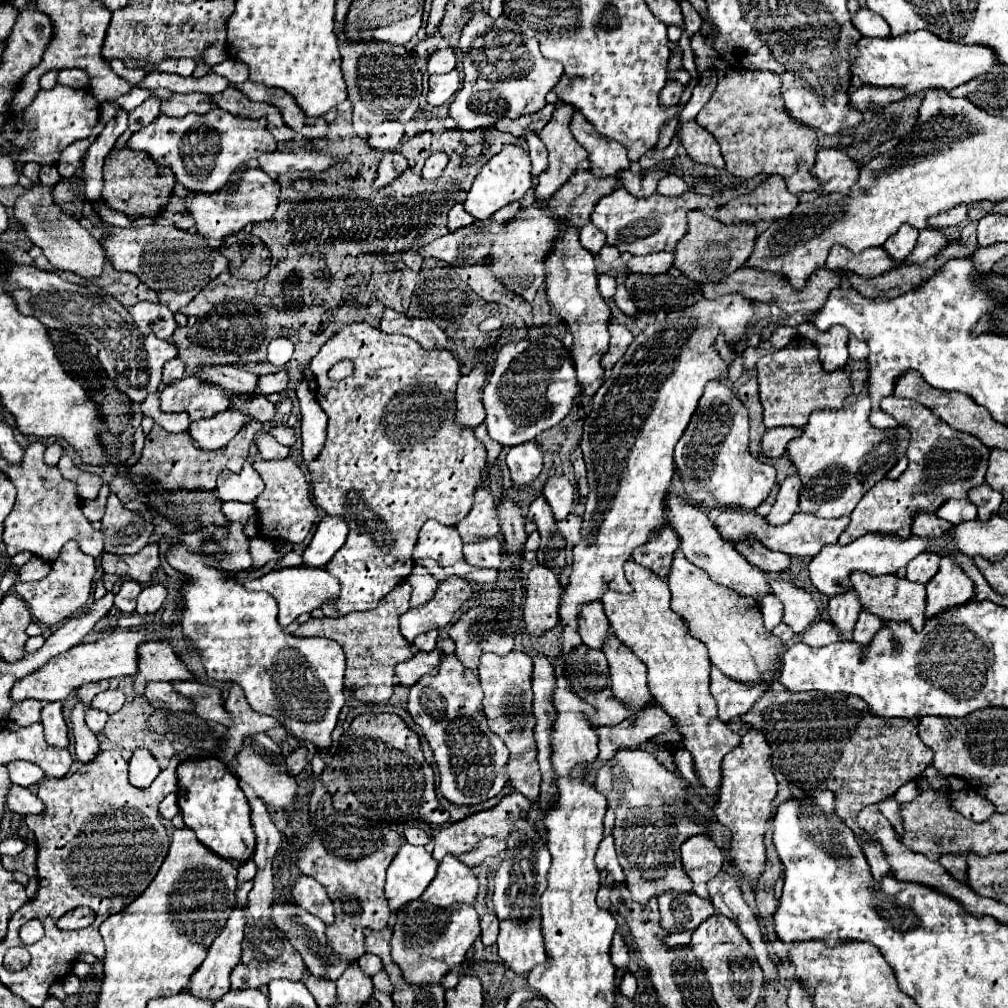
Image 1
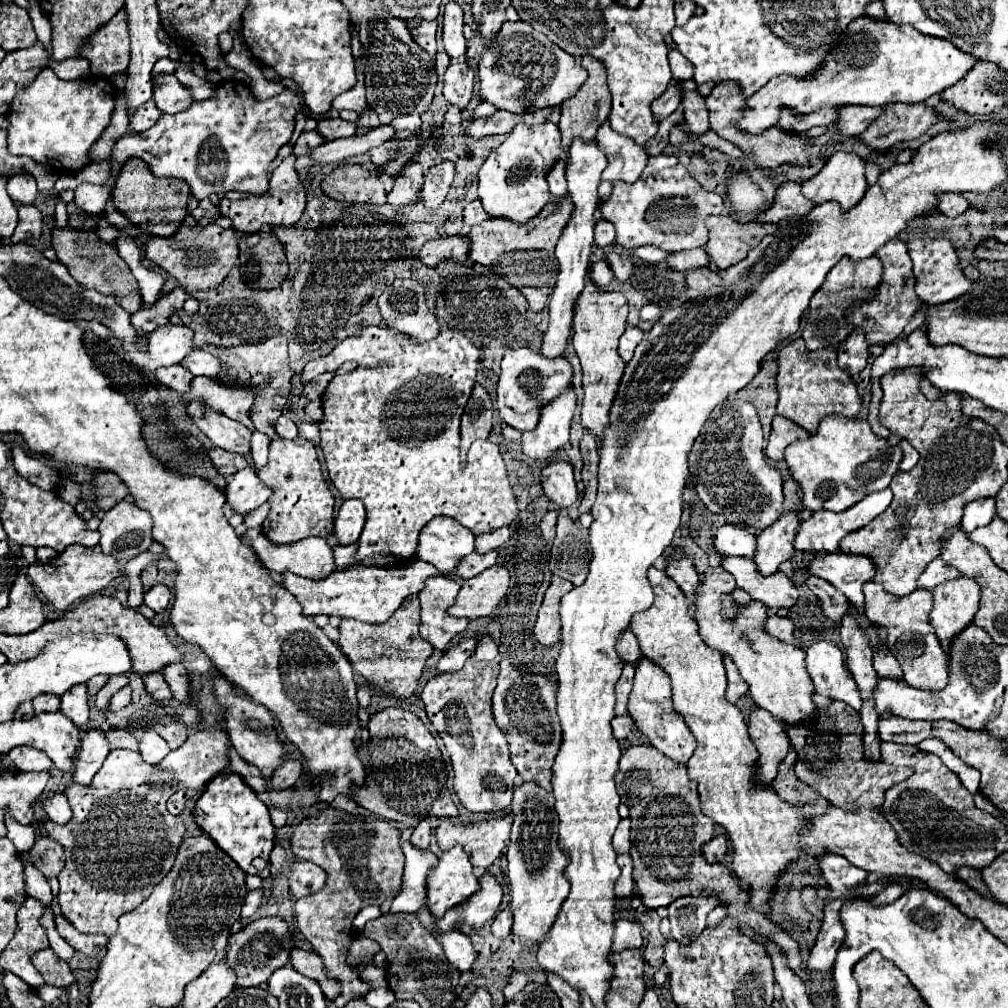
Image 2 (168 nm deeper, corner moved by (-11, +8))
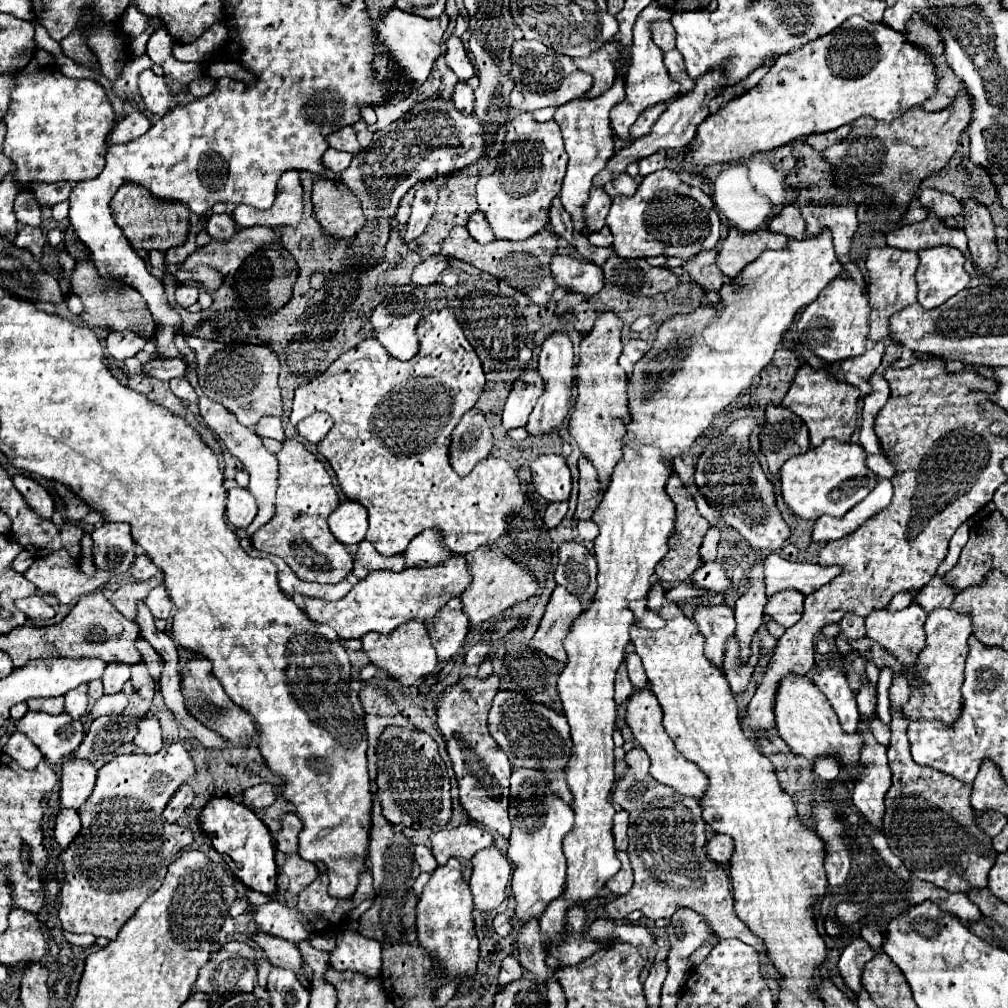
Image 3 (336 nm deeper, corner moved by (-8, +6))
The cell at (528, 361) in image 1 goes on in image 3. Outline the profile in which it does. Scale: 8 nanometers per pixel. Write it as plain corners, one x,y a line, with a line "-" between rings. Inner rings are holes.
522,369
520,377
514,381
510,395
504,403
502,425
504,429
524,427
528,423
528,415
534,409
538,397
544,393
544,381
540,379
536,369

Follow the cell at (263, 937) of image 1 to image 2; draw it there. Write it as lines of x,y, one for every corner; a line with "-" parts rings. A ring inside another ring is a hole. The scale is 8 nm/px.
263,917
253,923
249,923
239,933
231,935
231,941
227,945
227,957
231,961
231,969
237,975
239,987
257,987
265,983
271,973
283,965
287,965
287,951
295,947
295,941
287,929
287,923
277,917

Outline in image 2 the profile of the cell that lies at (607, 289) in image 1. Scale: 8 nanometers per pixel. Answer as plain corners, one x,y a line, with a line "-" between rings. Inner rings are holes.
597,261
597,263
593,263
591,269
589,269
589,279
591,279
597,287
609,285
611,279
613,279
613,271
609,269
607,261

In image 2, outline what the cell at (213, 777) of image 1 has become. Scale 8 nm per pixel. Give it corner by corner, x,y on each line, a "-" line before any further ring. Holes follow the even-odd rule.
235,773
217,775
203,791
195,803
197,825
223,849
247,875
269,877
269,869
255,869
253,861
263,859
269,865
269,855
275,847
275,827
271,825
267,805
257,797
257,793
-
203,813
203,817
199,815

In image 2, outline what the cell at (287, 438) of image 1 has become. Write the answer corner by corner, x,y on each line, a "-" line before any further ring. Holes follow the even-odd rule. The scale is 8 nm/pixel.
281,415
281,417
275,421
275,431
277,431
277,435
283,437
283,439
295,439
295,437
297,437
297,427
295,427
295,423
293,423
289,417
285,417
285,415

